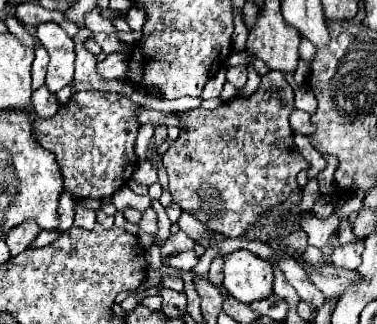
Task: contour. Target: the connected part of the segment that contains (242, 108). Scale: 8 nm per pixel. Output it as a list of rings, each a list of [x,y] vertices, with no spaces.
[[[268,71],[262,77],[258,91],[250,99],[234,97],[214,111],[198,107],[192,111],[176,113],[178,121],[182,123],[180,137],[162,155],[162,165],[168,173],[174,203],[178,203],[190,215],[196,215],[196,219],[200,219],[200,223],[204,223],[208,229],[218,231],[226,237],[240,237],[262,211],[282,203],[298,187],[298,171],[308,169],[308,163],[294,147],[294,133],[288,123],[292,107],[294,89],[286,81],[284,73]]]

